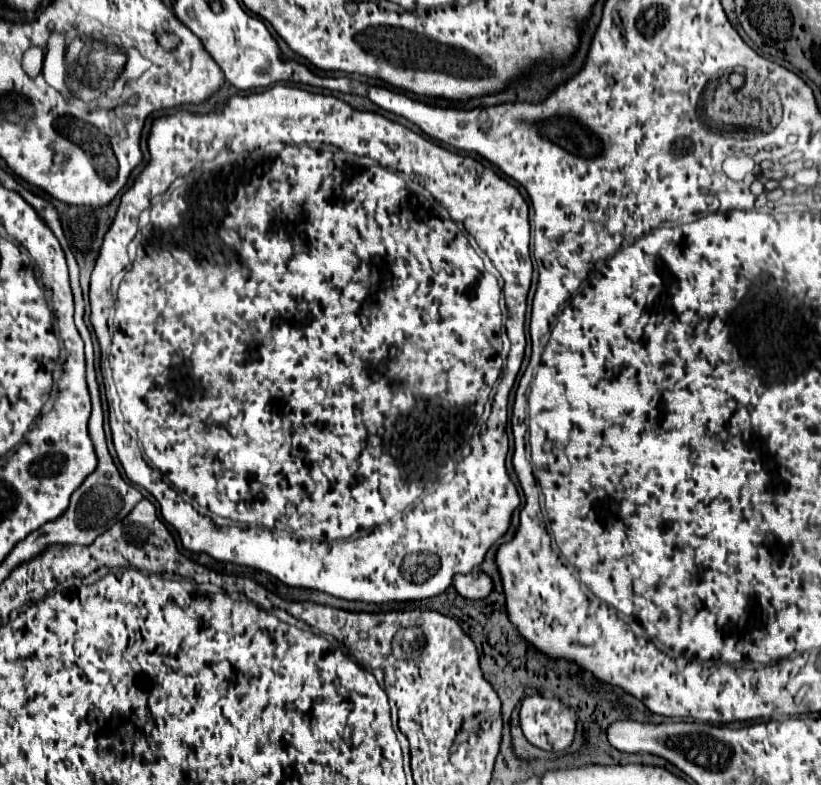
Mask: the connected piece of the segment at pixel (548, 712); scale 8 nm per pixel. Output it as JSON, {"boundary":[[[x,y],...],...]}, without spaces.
{"boundary":[[[541,694],[525,696],[519,710],[521,730],[541,750],[565,750],[575,736],[575,716],[558,699]]]}

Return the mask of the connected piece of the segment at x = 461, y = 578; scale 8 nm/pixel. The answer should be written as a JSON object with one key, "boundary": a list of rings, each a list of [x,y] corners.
{"boundary":[[[475,568],[469,574],[457,574],[453,578],[453,584],[455,584],[455,590],[467,600],[481,600],[481,598],[489,596],[489,592],[493,590],[491,578],[485,572],[481,572],[479,568]]]}

